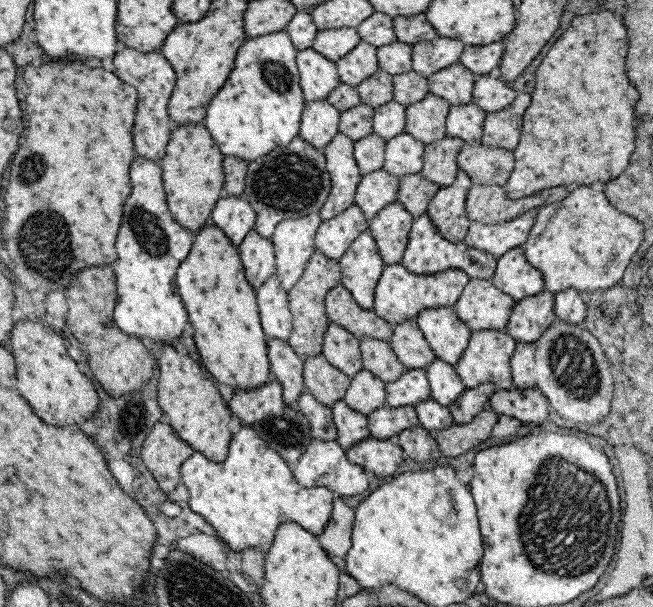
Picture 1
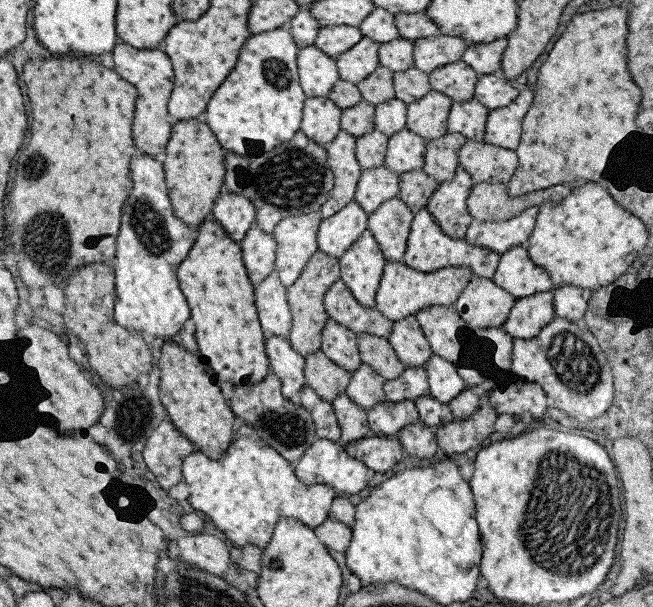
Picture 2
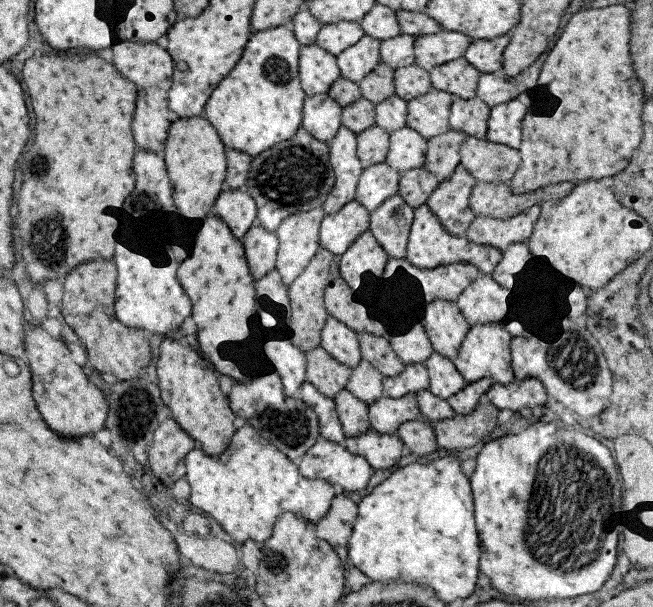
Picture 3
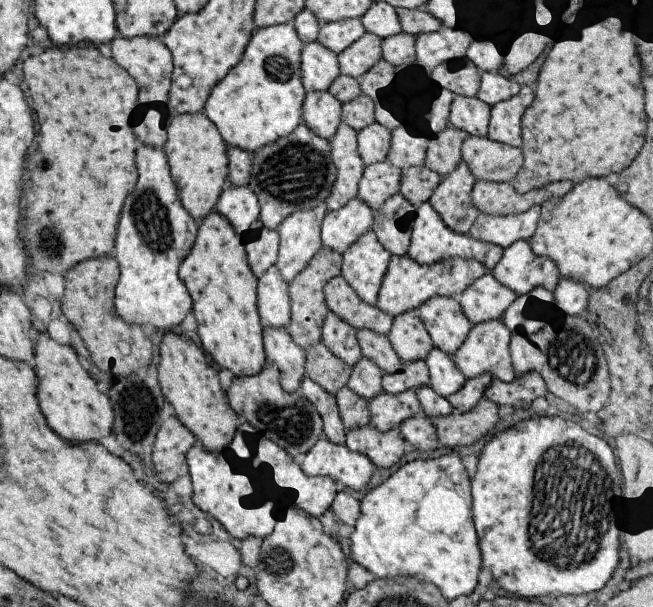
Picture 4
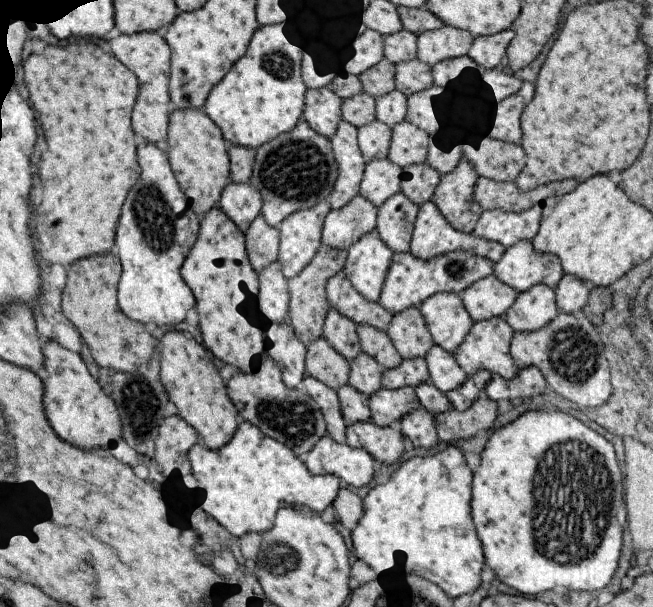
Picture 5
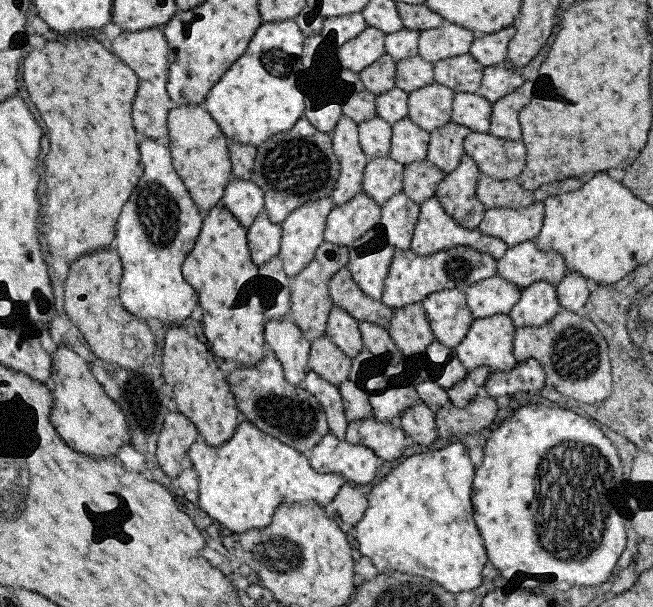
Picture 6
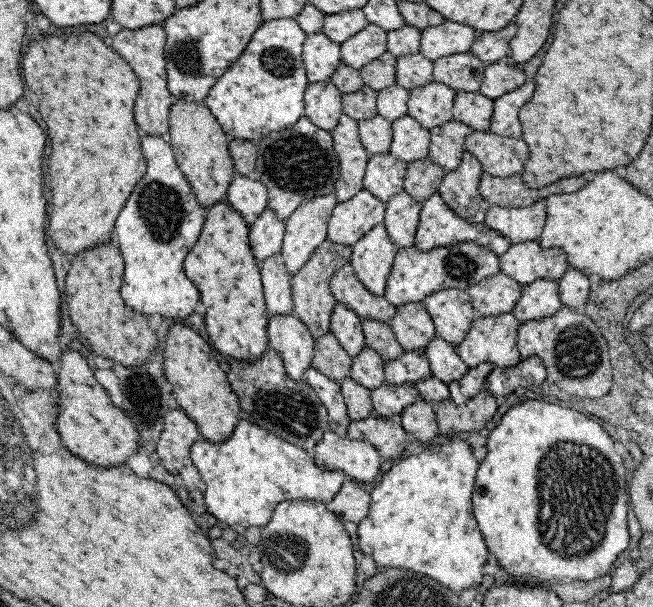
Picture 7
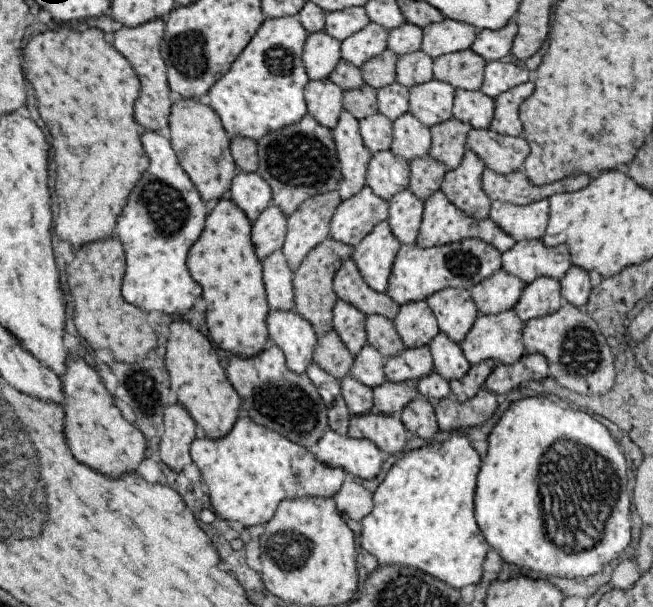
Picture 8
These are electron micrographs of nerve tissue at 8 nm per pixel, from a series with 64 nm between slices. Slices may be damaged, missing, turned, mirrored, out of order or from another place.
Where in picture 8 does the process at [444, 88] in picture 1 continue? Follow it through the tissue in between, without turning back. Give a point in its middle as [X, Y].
[463, 70]

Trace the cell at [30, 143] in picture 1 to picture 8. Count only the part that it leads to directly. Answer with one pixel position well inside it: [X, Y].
[85, 92]

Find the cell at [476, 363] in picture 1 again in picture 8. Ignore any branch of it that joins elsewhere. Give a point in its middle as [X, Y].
[499, 338]

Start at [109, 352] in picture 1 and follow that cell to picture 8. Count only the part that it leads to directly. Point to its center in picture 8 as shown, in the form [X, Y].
[100, 315]

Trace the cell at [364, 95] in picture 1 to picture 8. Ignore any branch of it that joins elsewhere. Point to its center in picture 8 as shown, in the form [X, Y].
[378, 72]

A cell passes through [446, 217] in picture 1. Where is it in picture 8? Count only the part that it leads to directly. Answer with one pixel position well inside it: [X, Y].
[462, 186]

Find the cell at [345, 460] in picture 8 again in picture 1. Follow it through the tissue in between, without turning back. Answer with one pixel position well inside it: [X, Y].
[324, 464]

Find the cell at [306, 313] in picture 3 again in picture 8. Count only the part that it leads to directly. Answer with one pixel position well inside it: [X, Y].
[312, 281]

